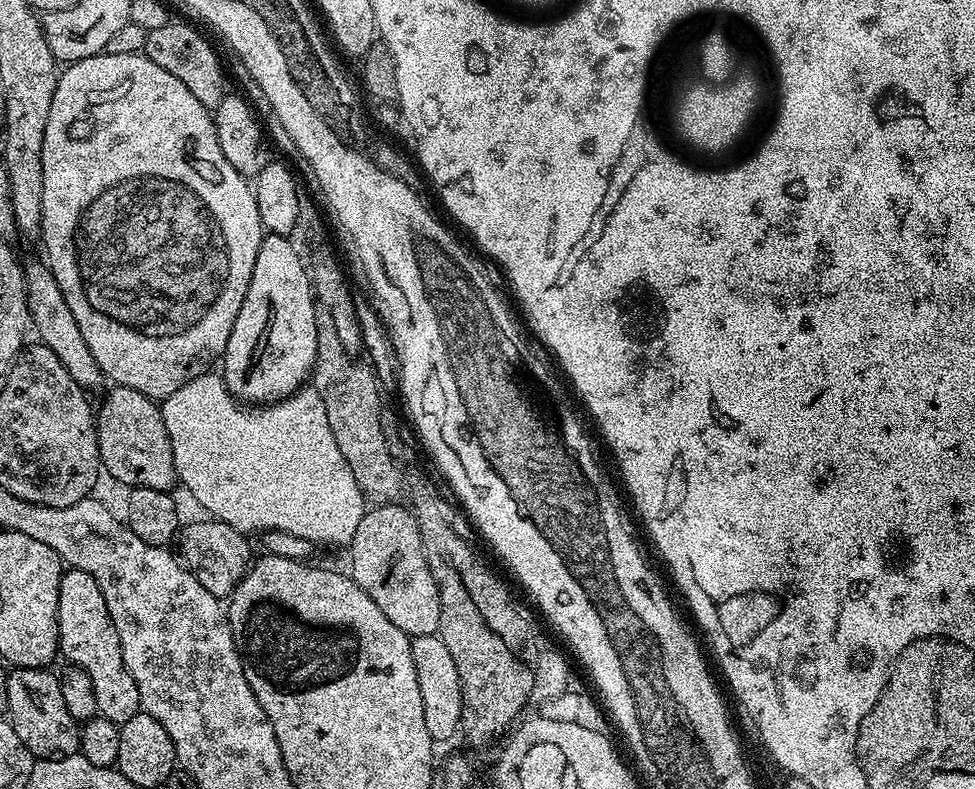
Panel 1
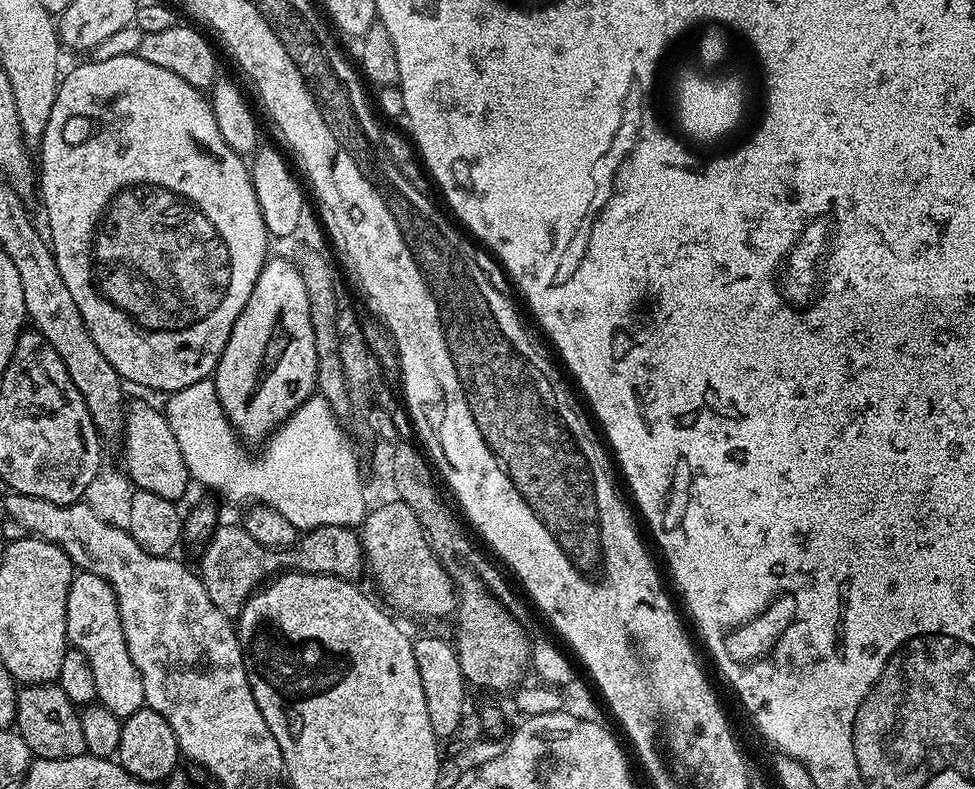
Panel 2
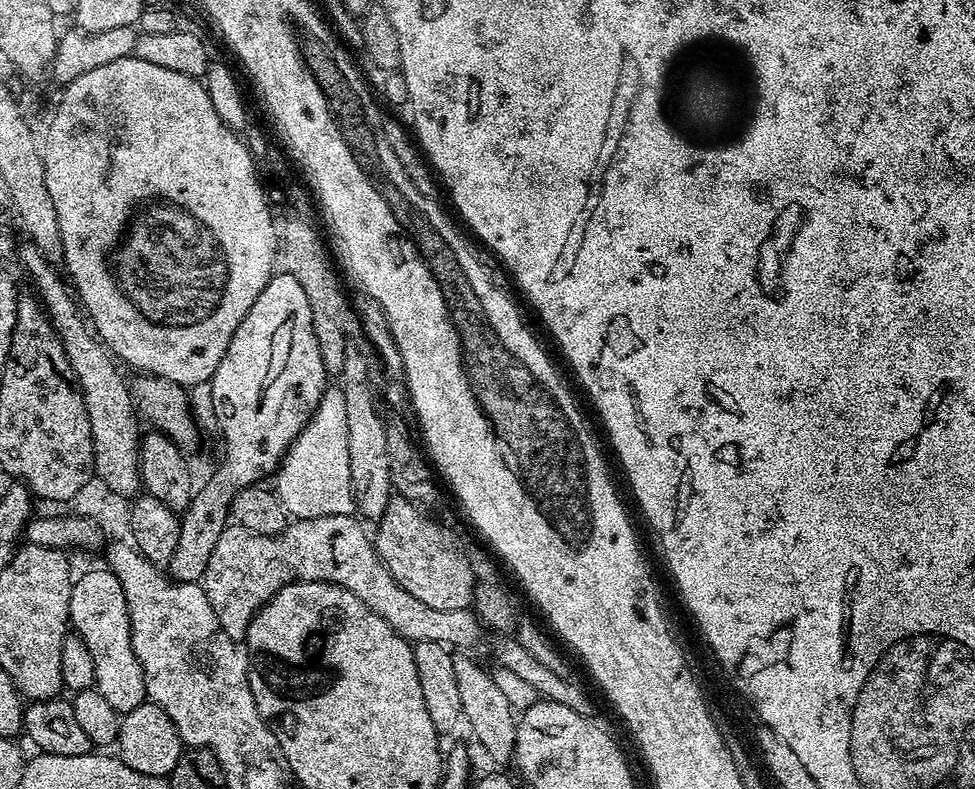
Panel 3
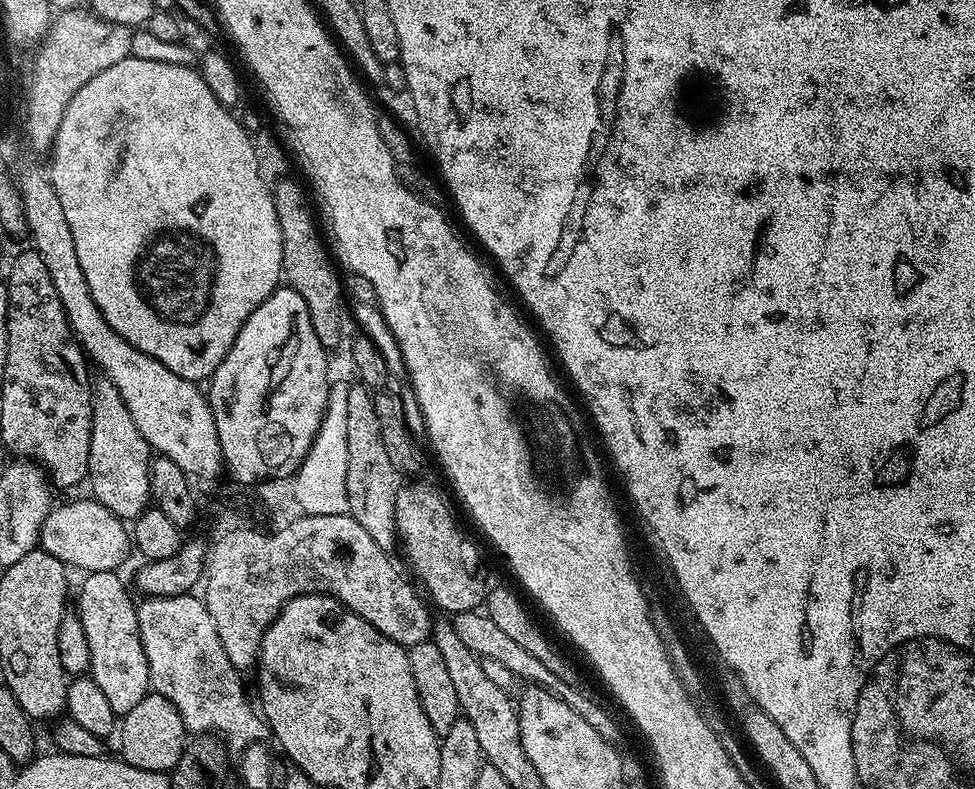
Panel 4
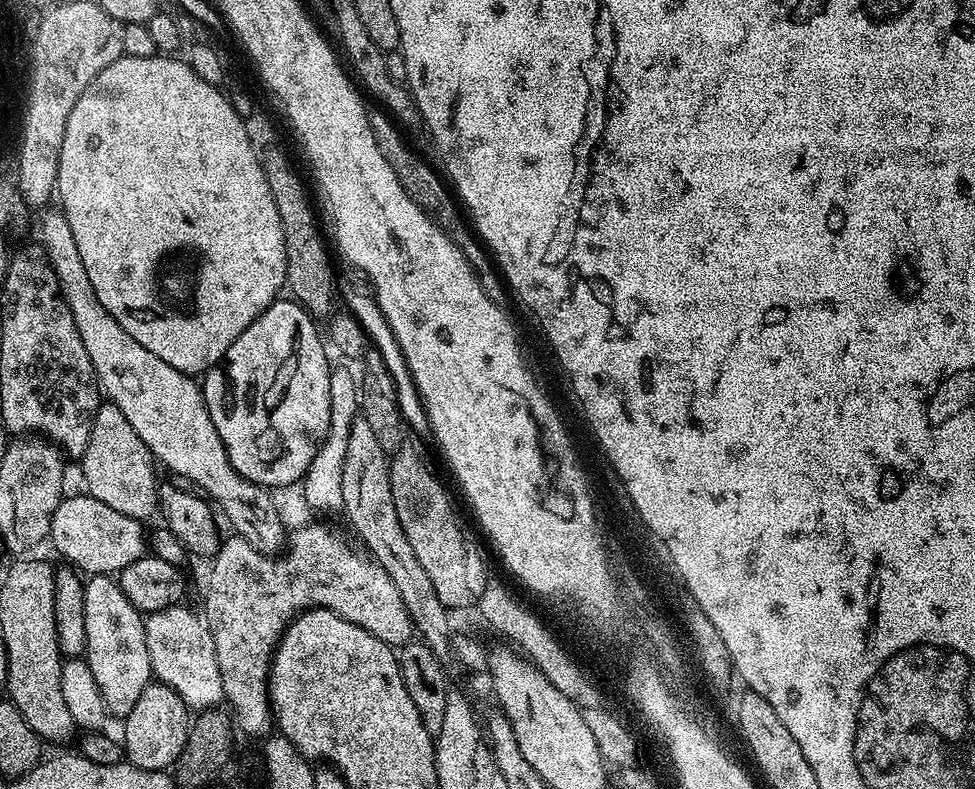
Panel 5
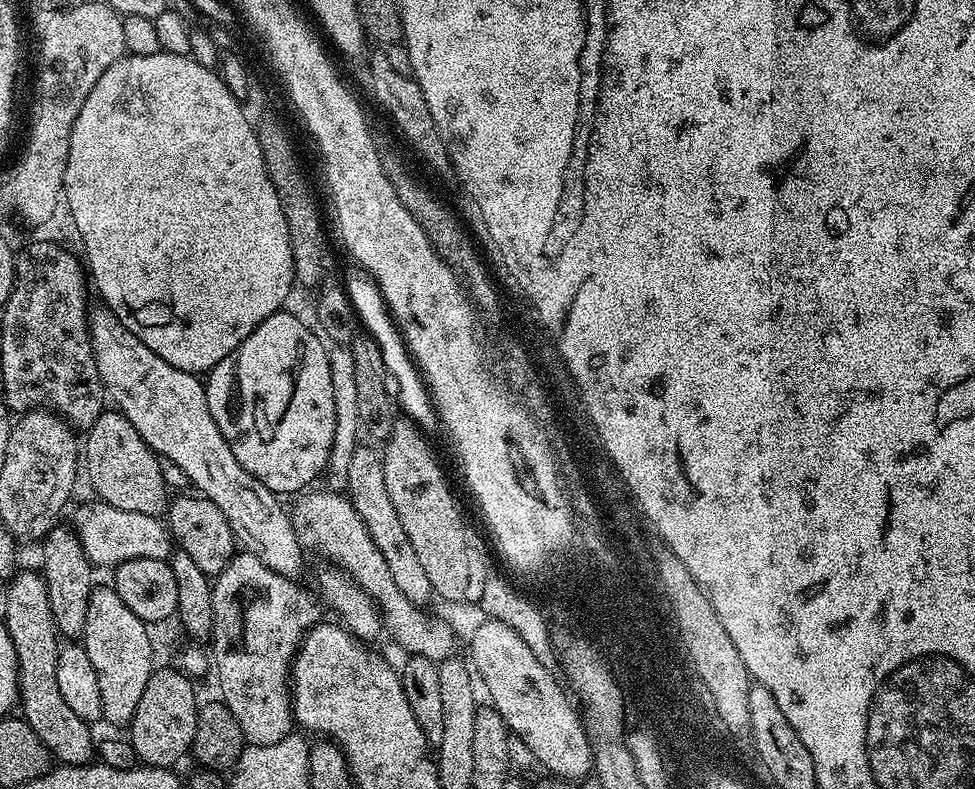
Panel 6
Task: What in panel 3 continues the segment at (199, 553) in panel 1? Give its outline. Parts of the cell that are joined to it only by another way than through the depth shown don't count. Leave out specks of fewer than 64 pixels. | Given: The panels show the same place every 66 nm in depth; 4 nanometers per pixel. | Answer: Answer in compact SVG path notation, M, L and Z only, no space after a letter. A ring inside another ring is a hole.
M355 515L351 516L323 516L322 518L306 518L305 520L293 519L288 522L283 532L276 536L263 536L252 533L246 528L228 526L224 532L215 537L214 554L210 554L210 562L204 571L202 587L210 606L214 606L214 614L226 630L226 634L237 642L243 641L248 634L248 627L263 604L268 604L278 590L290 586L294 582L326 582L337 584L346 590L350 590L374 614L386 621L398 633L403 640L409 642L438 642L445 646L451 646L456 650L472 650L480 644L480 635L486 632L485 625L481 624L479 616L471 607L466 609L434 610L423 602L418 602L414 594L406 594L398 582L390 574L390 570L380 560L376 552L373 537L363 528L361 521Z

